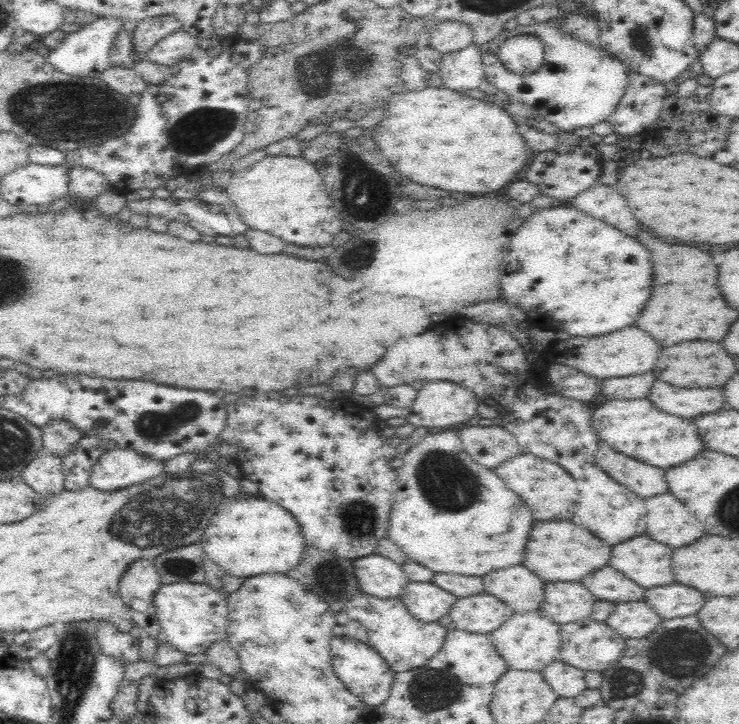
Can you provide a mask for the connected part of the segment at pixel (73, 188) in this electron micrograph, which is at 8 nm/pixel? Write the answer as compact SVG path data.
M66 166L69 195L86 198L96 198L98 194L111 187L108 179L99 172L79 166Z

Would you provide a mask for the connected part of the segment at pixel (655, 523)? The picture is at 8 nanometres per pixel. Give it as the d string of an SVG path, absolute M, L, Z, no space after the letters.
M672 494L646 499L648 530L646 536L674 550L704 536L702 524Z

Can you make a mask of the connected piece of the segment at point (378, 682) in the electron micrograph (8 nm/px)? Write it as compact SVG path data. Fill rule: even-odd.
M347 636L334 637L331 640L331 663L336 677L365 706L380 706L388 698L395 672L368 642L363 643Z

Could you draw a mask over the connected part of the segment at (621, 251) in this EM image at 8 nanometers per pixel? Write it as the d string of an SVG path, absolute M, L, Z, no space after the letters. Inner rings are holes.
M567 203L533 212L510 240L510 252L504 256L508 258L504 260L508 266L500 266L504 301L520 307L530 327L555 332L564 330L572 337L592 338L632 326L652 292L652 264L644 246L636 238L624 236L620 230L576 211Z

